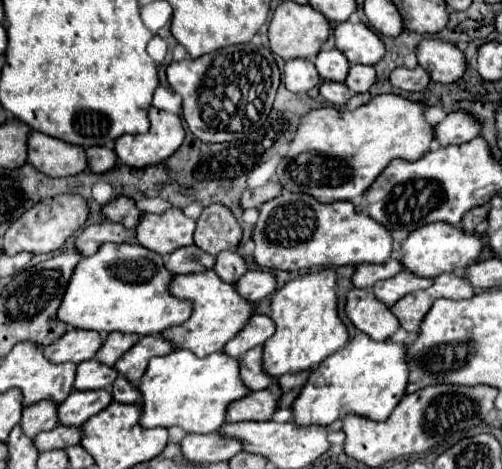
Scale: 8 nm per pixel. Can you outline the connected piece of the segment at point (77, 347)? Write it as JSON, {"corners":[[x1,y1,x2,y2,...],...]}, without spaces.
{"corners":[[69,329,59,341,43,349,43,355,51,359,51,363,65,363,65,361,87,361,95,357,99,345,103,343,99,333,87,333,81,329]]}

